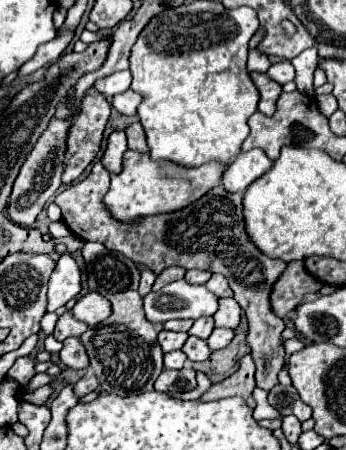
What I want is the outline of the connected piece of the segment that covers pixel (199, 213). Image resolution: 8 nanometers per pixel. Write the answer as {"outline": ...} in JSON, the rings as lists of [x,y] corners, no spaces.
{"outline":[[[101,163],[93,165],[93,171],[79,183],[65,187],[55,203],[63,211],[63,221],[83,241],[99,241],[109,251],[119,251],[131,261],[149,267],[155,275],[163,269],[179,265],[185,269],[205,269],[211,273],[223,273],[229,279],[231,289],[235,291],[235,299],[247,315],[249,335],[247,343],[251,345],[251,357],[257,365],[255,381],[257,387],[271,391],[279,381],[277,375],[285,365],[285,349],[281,331],[285,323],[271,311],[271,287],[279,279],[279,275],[287,269],[285,261],[275,261],[263,255],[247,237],[243,223],[243,207],[239,193],[227,193],[223,189],[221,197],[215,195],[215,189],[209,191],[203,199],[191,203],[189,207],[167,213],[145,217],[141,223],[123,225],[107,215],[101,199],[109,187],[109,173]]]}

